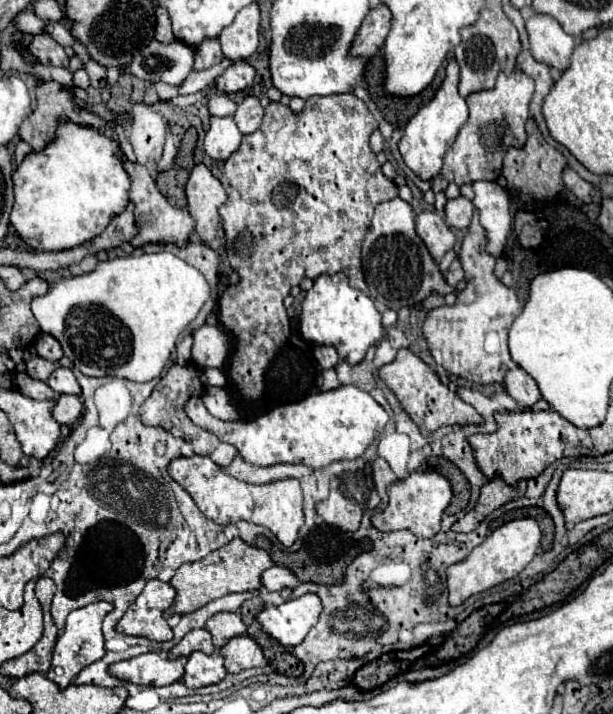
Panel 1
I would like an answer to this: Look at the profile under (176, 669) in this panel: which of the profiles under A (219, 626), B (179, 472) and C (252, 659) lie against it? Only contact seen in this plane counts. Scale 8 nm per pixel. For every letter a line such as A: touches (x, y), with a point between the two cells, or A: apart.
A: apart
B: apart
C: apart

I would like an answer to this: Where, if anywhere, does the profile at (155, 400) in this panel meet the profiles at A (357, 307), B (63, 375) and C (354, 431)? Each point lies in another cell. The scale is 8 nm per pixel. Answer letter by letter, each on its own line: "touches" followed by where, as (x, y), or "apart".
A: apart
B: apart
C: touches (206, 429)

